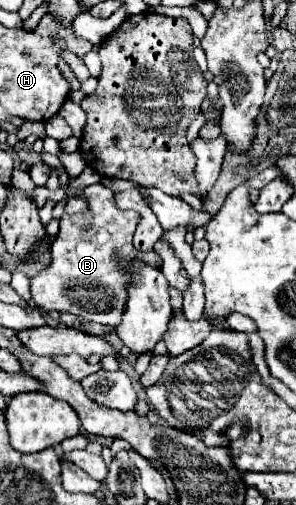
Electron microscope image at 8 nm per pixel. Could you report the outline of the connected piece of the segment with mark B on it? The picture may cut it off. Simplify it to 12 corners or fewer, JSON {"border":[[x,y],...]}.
{"border":[[86,187],[88,213],[60,219],[32,301],[116,327],[140,259],[140,213]]}

